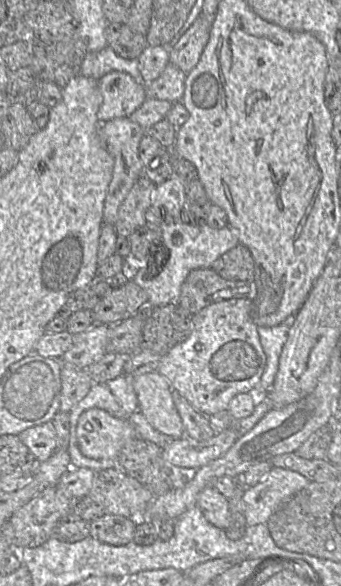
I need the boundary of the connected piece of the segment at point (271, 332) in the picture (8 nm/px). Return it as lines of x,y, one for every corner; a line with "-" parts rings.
295,315
272,327
258,326
262,348
266,355
266,368
255,390
257,398
265,397
272,388
279,367
282,349
287,341
289,329
295,321

